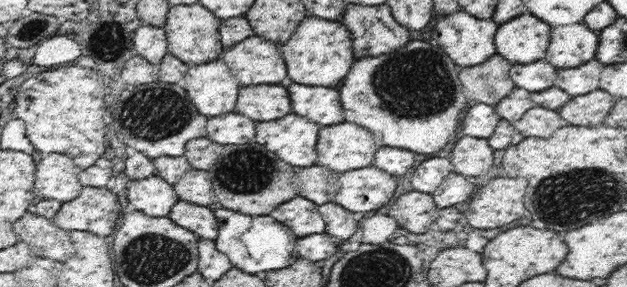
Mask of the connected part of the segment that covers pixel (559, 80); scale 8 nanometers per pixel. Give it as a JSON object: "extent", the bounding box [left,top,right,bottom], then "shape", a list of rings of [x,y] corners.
{"extent":[554,58,604,97],"shape":[[[595,58],[574,69],[557,69],[554,85],[572,97],[589,94],[589,91],[600,88],[599,80],[604,66]]]}

